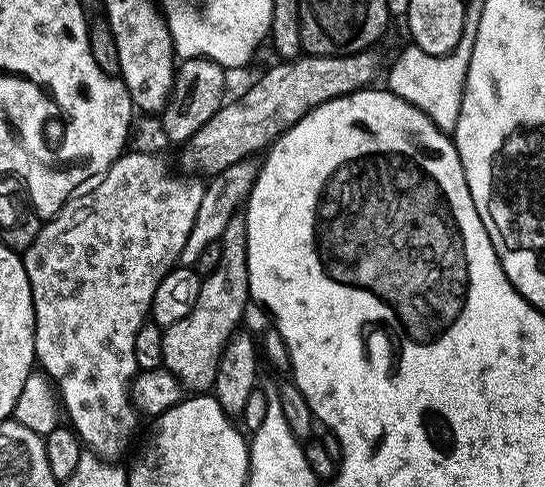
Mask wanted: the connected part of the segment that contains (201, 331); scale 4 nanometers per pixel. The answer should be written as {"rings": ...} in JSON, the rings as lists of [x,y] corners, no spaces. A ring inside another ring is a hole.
{"rings":[[[237,214],[226,222],[219,241],[220,257],[218,267],[203,277],[198,290],[198,302],[194,302],[194,310],[182,318],[182,322],[174,322],[163,329],[162,367],[173,372],[185,389],[192,394],[204,394],[216,383],[218,374],[218,358],[222,358],[222,350],[230,338],[241,327],[240,319],[250,305],[248,290],[248,263],[246,262],[246,222],[243,215]]]}

